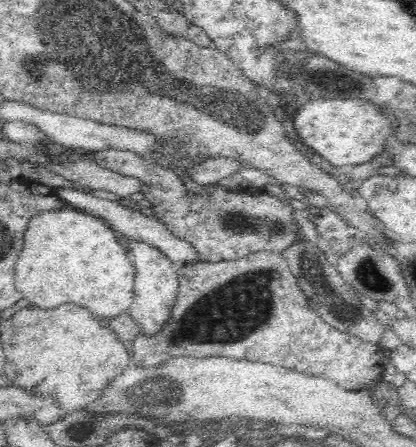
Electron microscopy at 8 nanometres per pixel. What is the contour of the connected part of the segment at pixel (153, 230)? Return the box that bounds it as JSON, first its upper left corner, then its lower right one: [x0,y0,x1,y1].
[55,188,203,268]

